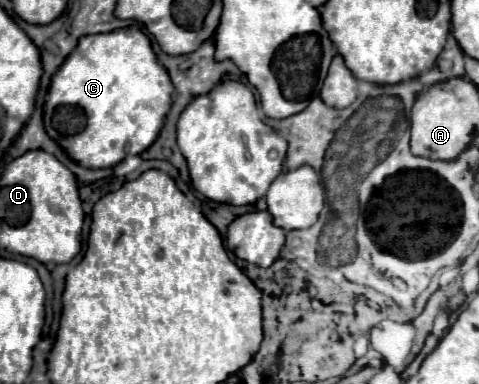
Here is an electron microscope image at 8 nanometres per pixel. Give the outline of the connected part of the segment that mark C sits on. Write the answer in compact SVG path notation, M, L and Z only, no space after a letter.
M124 27L114 33L80 37L78 47L52 77L44 105L46 133L68 153L72 161L88 169L114 167L128 155L140 155L158 137L172 105L174 85L150 47L150 39L138 27Z

